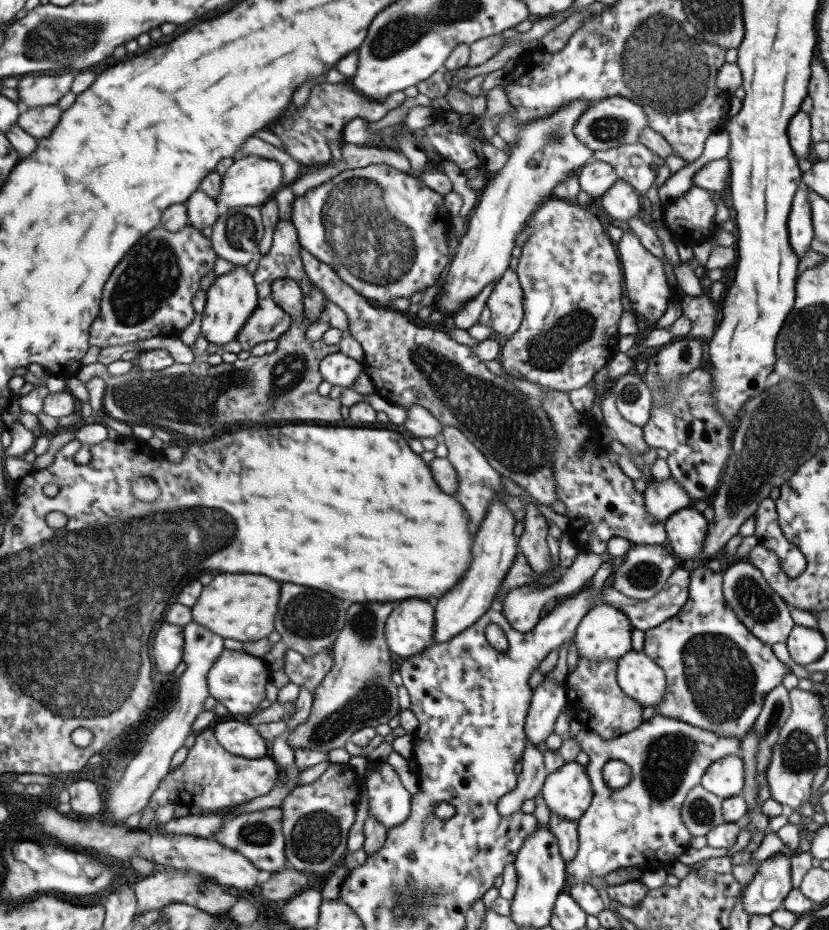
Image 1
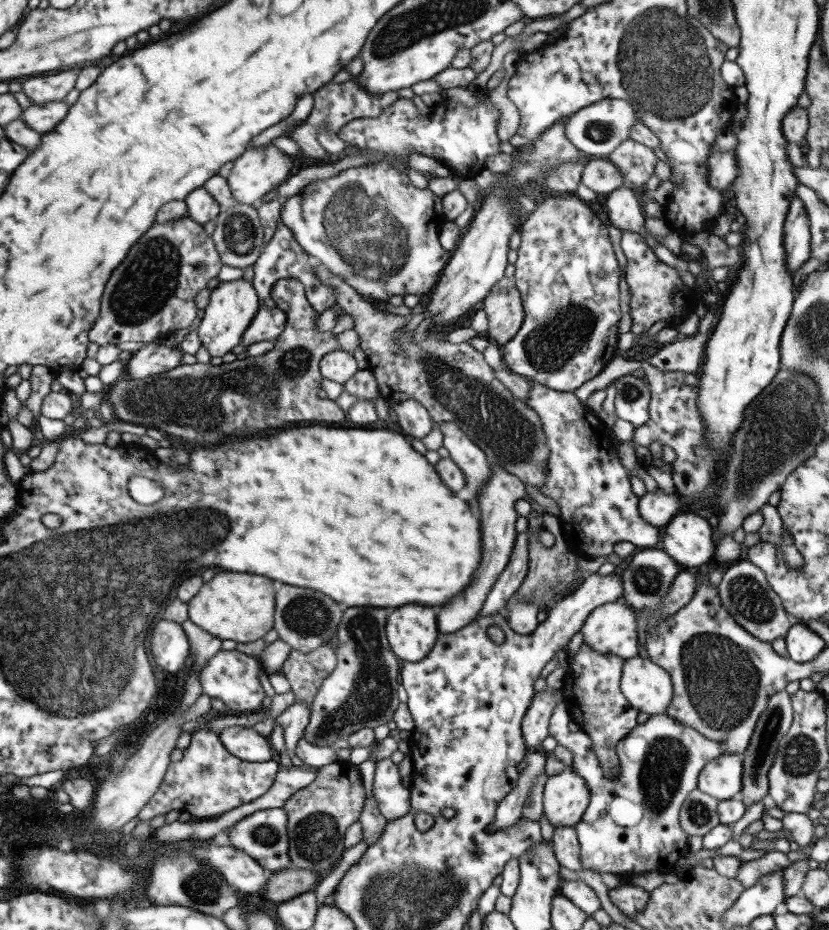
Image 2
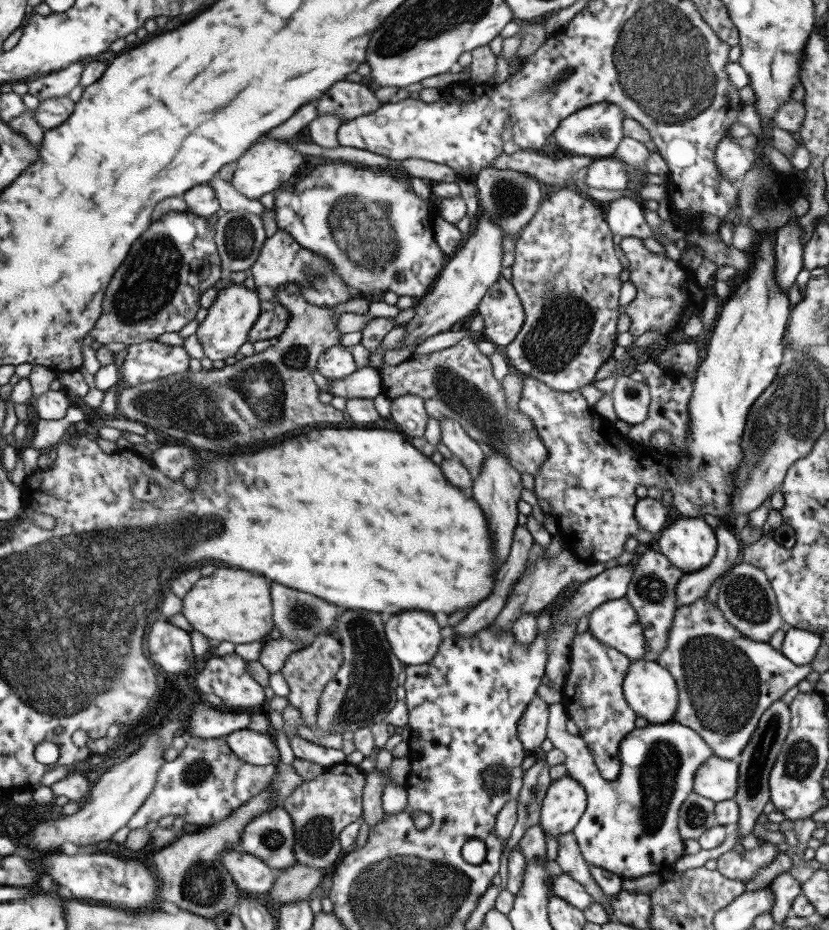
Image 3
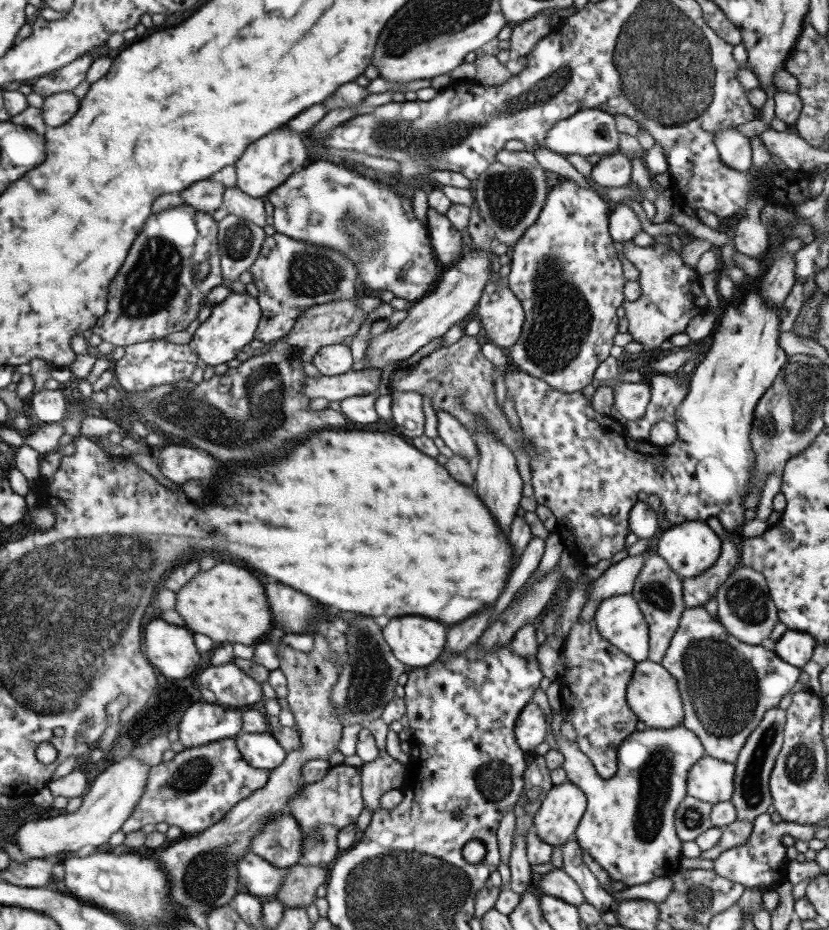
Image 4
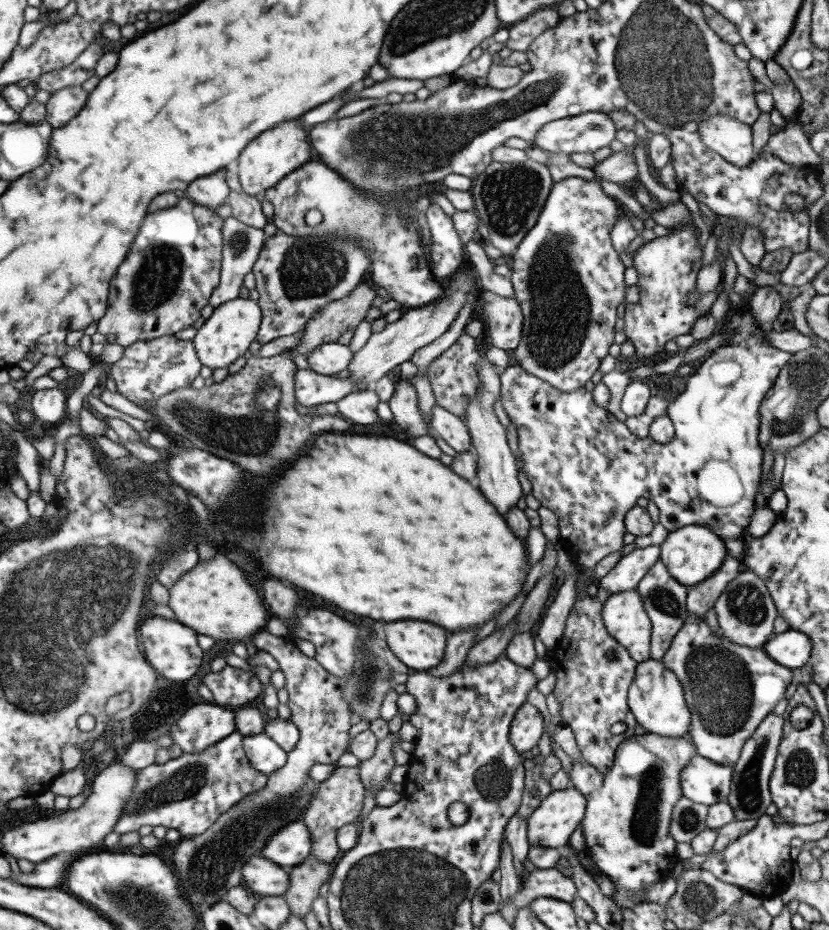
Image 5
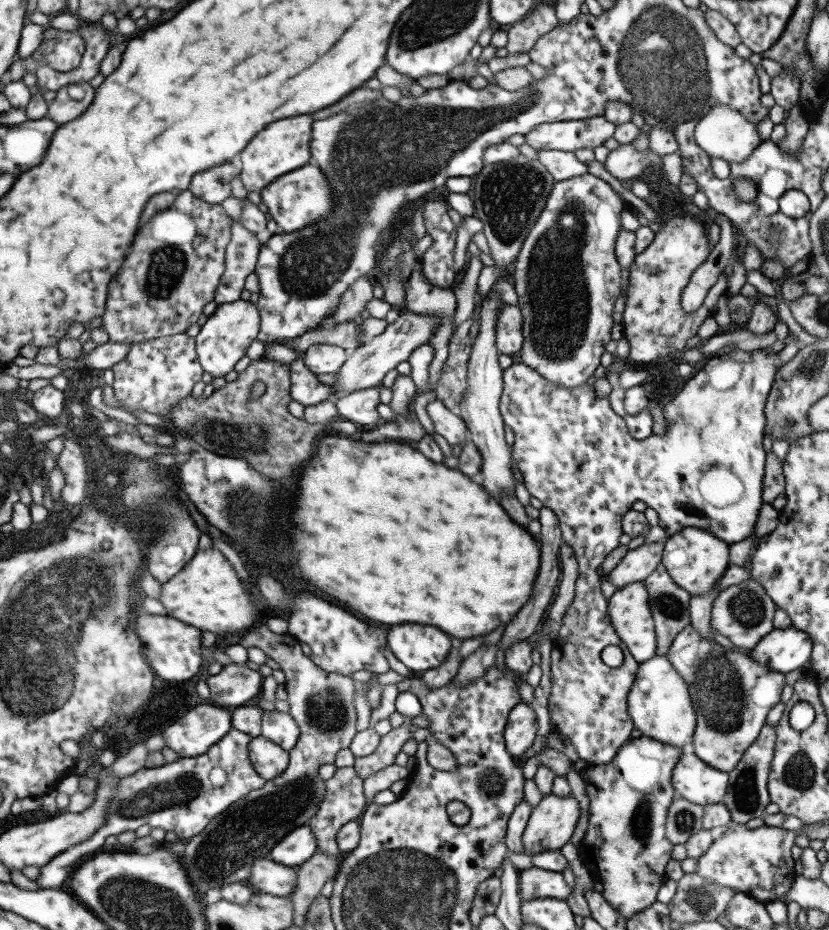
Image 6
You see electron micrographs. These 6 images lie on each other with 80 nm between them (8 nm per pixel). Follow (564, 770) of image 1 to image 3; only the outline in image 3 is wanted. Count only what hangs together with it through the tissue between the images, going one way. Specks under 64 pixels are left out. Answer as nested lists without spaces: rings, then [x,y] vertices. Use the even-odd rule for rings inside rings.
[[[566,774],[552,780],[542,798],[535,832],[550,834],[556,840],[556,836],[573,830],[585,807],[586,792],[576,780]]]

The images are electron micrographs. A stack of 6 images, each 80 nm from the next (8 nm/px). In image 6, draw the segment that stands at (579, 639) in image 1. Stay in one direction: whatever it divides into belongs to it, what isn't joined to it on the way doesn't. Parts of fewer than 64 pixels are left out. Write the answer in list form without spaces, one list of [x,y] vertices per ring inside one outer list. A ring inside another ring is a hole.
[[[643,581],[629,583],[621,589],[616,589],[611,594],[611,598],[607,600],[607,616],[609,616],[611,626],[635,662],[638,663],[656,655],[655,631],[647,600],[649,600],[649,596],[647,596],[647,589],[645,589]]]

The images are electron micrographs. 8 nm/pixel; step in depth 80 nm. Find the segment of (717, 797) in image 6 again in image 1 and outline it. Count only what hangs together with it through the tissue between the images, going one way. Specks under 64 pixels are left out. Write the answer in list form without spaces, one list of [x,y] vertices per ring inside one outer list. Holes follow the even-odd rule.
[[[729,755],[712,762],[702,774],[700,785],[719,798],[735,797],[744,785],[744,768],[741,757]]]

